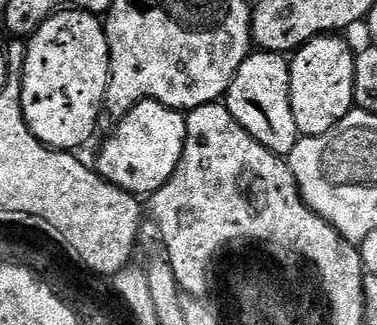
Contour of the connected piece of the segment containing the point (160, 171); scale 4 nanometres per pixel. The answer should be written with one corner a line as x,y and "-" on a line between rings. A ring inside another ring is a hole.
148,100
137,103
108,134
99,150
97,173
126,194
150,196
170,180
181,160
187,120
180,111

